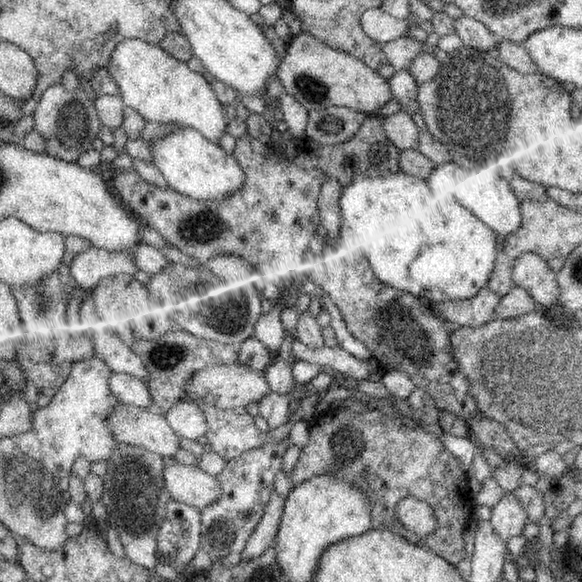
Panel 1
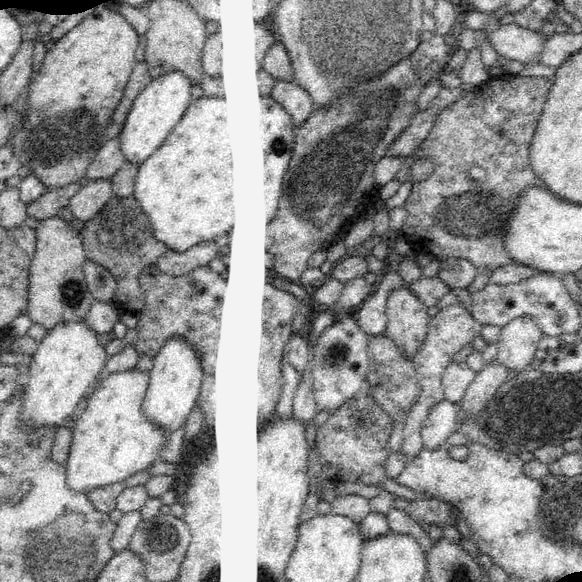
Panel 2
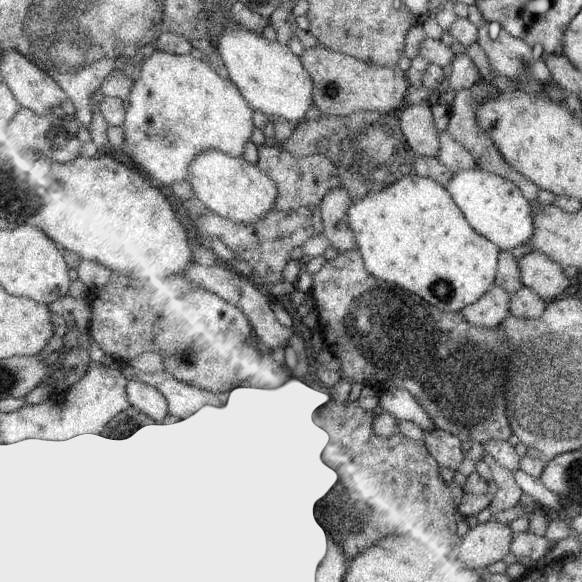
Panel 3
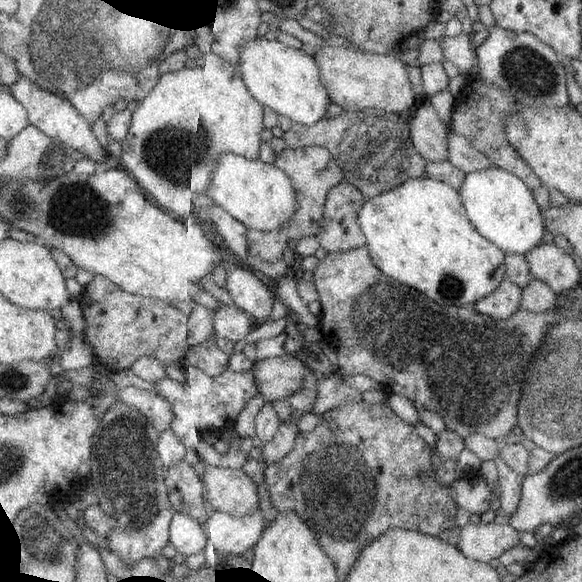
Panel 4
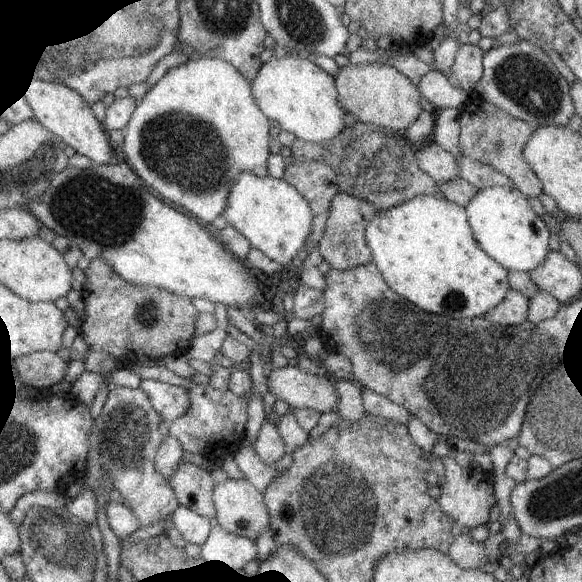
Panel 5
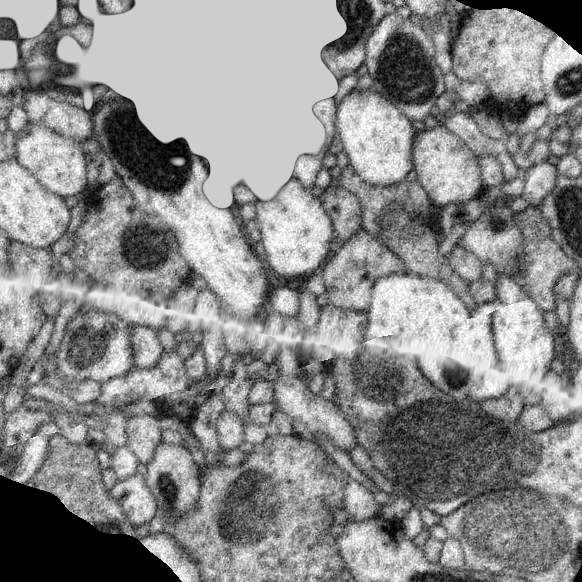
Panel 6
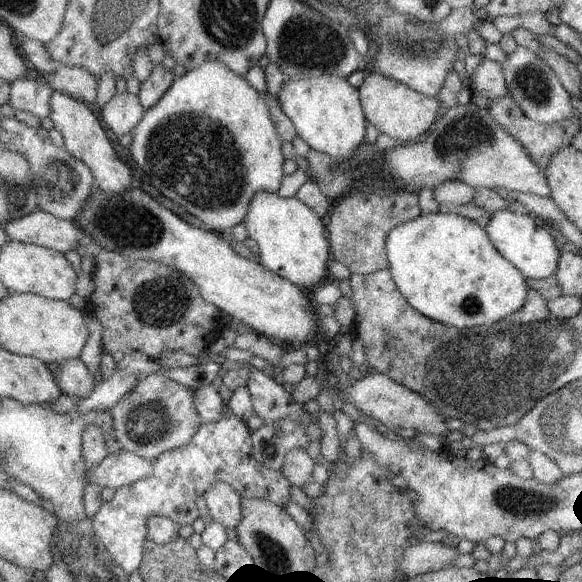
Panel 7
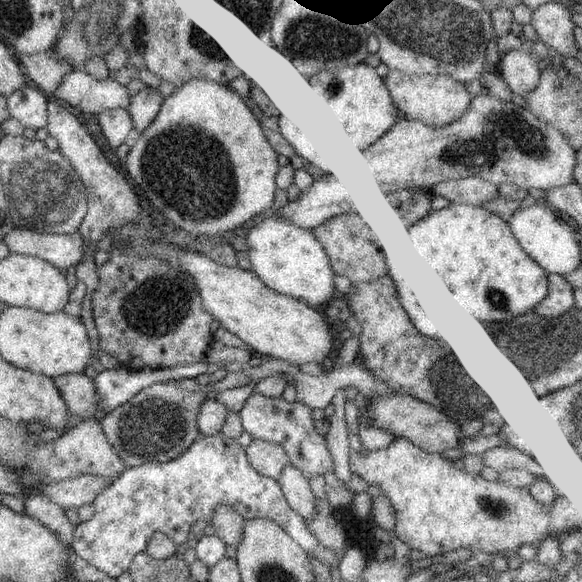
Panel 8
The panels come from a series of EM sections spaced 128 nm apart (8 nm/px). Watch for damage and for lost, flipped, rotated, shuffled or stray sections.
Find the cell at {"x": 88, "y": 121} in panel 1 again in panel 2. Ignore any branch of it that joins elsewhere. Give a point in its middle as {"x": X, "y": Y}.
{"x": 162, "y": 542}

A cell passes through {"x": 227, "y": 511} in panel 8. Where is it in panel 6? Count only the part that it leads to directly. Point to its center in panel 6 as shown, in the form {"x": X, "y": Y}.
{"x": 143, "y": 433}

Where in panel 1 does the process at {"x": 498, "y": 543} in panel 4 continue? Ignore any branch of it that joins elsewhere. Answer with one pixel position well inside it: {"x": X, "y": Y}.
{"x": 508, "y": 518}

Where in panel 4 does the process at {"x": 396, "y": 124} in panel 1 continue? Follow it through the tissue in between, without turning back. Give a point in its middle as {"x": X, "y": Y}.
{"x": 429, "y": 137}

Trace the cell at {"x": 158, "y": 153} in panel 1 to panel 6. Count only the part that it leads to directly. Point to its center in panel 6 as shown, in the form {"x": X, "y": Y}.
{"x": 297, "y": 232}

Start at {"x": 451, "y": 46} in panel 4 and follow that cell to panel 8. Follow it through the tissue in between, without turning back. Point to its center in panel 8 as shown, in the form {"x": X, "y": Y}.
{"x": 517, "y": 70}

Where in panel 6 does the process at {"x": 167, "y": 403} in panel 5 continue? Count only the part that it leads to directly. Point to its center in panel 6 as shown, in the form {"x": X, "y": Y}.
{"x": 147, "y": 351}

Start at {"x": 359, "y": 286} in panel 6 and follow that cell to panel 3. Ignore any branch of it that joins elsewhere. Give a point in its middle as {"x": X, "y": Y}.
{"x": 336, "y": 230}

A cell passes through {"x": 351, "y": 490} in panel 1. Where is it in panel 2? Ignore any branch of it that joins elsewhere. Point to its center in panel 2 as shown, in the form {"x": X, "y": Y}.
{"x": 545, "y": 231}

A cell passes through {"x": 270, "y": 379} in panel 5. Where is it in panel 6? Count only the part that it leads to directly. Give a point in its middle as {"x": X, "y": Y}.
{"x": 290, "y": 394}

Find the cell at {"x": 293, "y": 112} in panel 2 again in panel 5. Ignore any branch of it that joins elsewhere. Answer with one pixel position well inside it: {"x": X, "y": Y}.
{"x": 512, "y": 312}

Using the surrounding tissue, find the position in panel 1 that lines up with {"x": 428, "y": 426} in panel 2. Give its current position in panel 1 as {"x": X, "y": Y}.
{"x": 142, "y": 384}

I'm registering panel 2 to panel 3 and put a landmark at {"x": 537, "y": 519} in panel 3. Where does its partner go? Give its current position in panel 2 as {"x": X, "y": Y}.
{"x": 496, "y": 1}

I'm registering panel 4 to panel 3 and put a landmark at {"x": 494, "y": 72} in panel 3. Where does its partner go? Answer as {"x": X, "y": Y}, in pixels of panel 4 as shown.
{"x": 498, "y": 66}

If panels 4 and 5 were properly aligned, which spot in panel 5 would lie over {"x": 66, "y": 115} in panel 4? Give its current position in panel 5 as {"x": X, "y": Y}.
{"x": 66, "y": 105}

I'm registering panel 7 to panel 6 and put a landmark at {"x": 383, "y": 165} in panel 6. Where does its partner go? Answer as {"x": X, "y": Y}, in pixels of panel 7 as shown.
{"x": 331, "y": 128}

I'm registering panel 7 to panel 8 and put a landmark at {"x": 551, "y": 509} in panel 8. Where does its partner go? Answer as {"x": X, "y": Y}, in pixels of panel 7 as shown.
{"x": 563, "y": 499}

